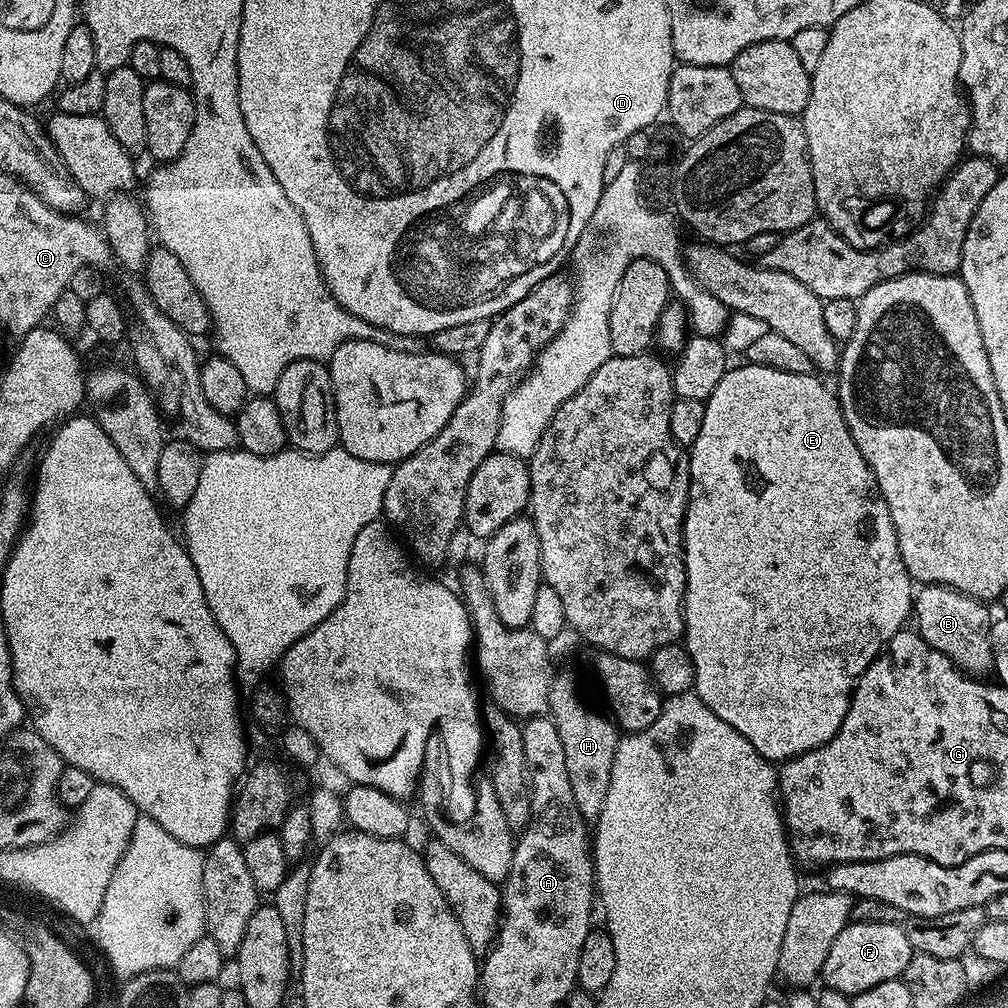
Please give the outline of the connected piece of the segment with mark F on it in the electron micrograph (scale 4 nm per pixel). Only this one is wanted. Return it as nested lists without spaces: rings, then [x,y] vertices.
[[[849,922],[830,946],[820,976],[827,987],[851,998],[862,990],[870,990],[870,986],[878,986],[878,982],[901,979],[913,954],[901,925]]]

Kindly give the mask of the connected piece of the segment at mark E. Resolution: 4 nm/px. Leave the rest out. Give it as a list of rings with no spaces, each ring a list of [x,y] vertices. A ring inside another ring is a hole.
[[[741,363],[741,368],[729,367],[728,373],[714,386],[714,394],[704,401],[702,430],[690,445],[688,469],[688,509],[684,511],[684,635],[682,643],[690,654],[696,679],[697,696],[722,718],[762,758],[770,762],[792,760],[804,752],[821,748],[838,734],[842,718],[852,701],[852,693],[865,670],[884,651],[884,645],[909,623],[914,612],[914,581],[908,575],[898,550],[898,538],[890,510],[876,484],[874,474],[858,450],[858,442],[846,426],[837,393],[823,384],[819,375],[787,373],[770,366]]]

